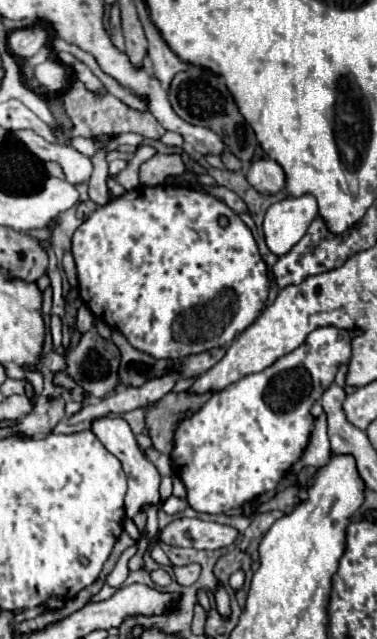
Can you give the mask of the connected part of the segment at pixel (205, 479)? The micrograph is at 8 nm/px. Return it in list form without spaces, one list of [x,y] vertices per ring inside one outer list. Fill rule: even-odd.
[[[321,326],[313,330],[299,348],[275,360],[269,368],[257,374],[249,374],[225,390],[215,392],[197,414],[181,422],[179,430],[175,432],[175,448],[171,460],[175,474],[185,482],[191,508],[197,512],[223,514],[227,510],[239,508],[247,500],[275,490],[279,480],[303,456],[315,426],[311,406],[323,396],[325,384],[333,384],[337,368],[349,362],[351,340],[359,334],[359,328],[339,330],[333,326]]]

